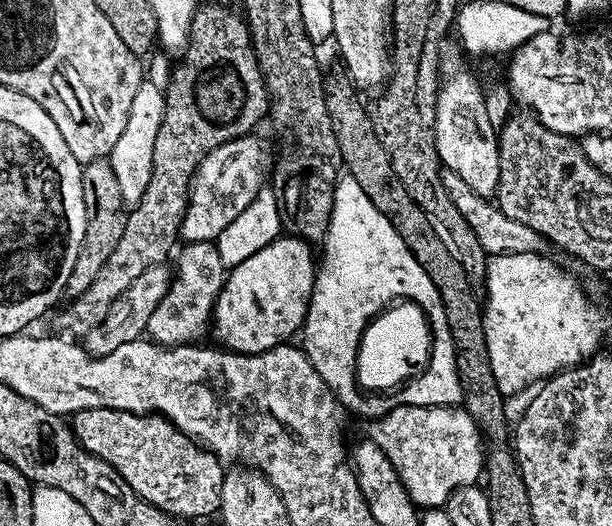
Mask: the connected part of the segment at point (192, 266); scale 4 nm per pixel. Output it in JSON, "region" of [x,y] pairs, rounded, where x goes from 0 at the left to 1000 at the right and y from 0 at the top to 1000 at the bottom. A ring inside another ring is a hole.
{"region":[[[346,460],[302,462],[297,471],[288,479],[289,508],[286,504],[271,561],[253,582],[242,618],[242,643],[265,660],[320,654],[327,646],[322,643],[343,627],[348,582],[368,544],[371,510]]]}

